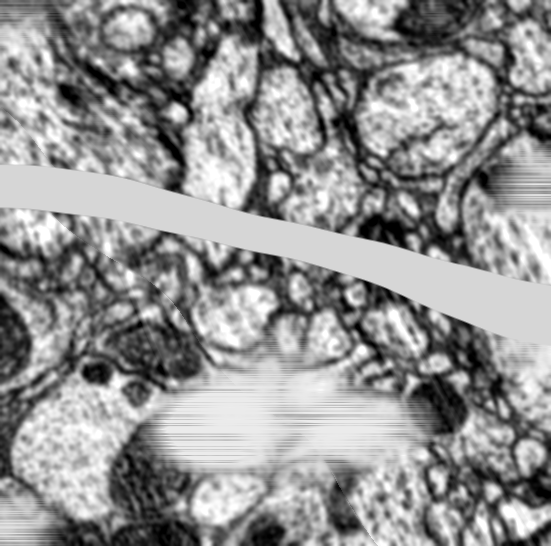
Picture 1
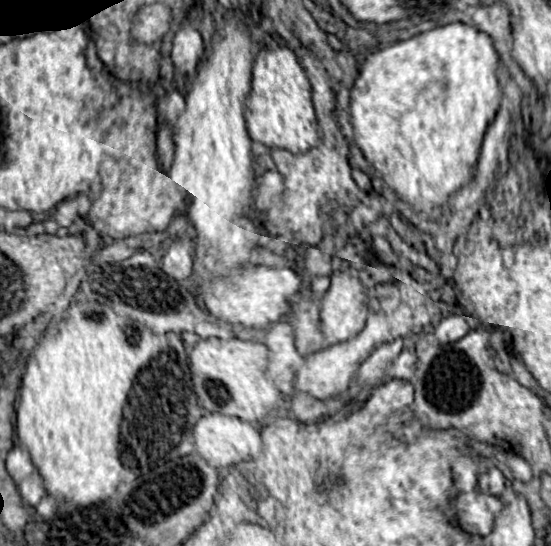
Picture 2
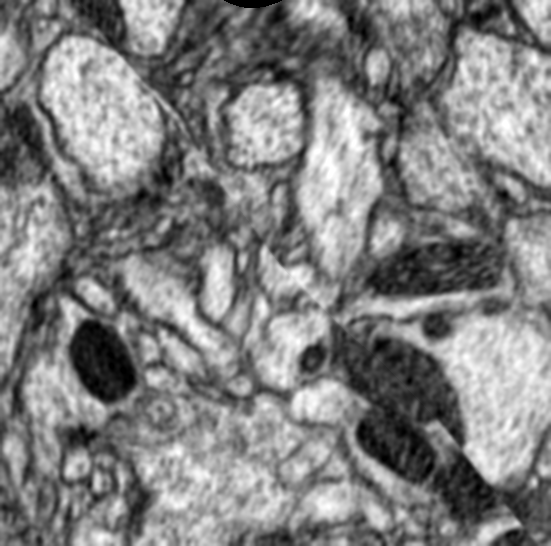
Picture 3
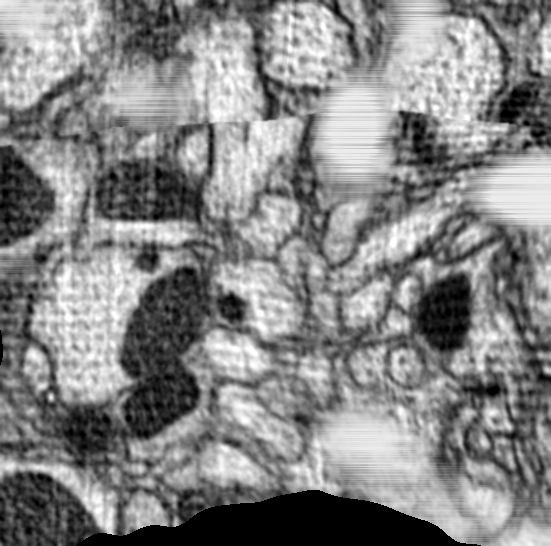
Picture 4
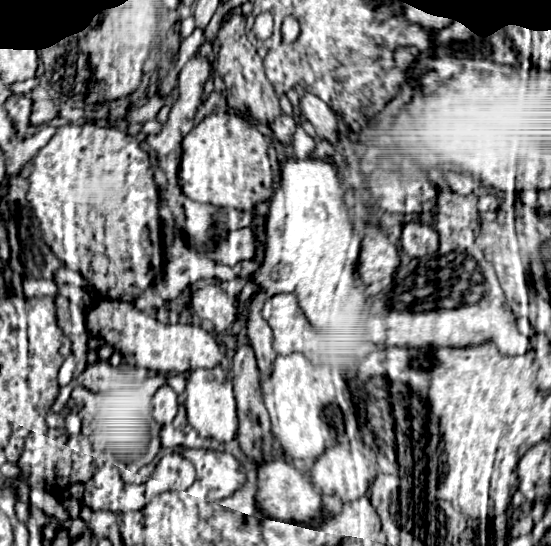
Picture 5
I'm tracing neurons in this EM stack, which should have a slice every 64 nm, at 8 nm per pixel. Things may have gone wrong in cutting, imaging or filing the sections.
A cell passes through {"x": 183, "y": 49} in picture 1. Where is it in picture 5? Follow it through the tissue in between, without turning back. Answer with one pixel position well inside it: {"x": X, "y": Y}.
{"x": 314, "y": 109}

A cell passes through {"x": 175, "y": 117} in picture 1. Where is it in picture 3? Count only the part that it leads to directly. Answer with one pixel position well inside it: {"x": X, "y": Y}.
{"x": 389, "y": 109}

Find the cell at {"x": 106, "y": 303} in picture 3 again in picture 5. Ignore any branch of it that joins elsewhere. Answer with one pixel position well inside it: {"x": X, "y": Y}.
{"x": 100, "y": 378}

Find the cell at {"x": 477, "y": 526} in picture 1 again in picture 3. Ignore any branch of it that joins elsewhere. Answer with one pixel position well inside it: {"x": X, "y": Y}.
{"x": 93, "y": 545}

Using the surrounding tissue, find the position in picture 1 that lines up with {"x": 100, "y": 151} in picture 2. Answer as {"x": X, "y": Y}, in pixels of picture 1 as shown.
{"x": 62, "y": 121}

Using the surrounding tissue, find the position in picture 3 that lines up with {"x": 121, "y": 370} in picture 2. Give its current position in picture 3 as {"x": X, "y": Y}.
{"x": 455, "y": 358}

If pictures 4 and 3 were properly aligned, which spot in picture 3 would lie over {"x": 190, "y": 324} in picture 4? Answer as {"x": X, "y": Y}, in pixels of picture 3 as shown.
{"x": 351, "y": 370}

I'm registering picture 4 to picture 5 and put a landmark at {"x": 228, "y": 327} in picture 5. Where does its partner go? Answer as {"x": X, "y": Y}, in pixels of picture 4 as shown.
{"x": 338, "y": 234}

